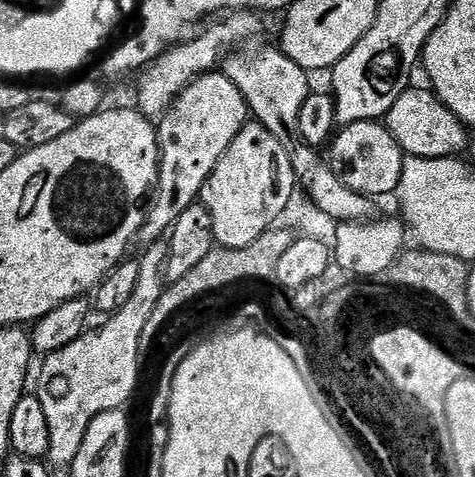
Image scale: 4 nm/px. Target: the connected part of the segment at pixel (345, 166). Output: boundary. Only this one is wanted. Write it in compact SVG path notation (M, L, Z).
M382 121L354 122L342 127L334 135L330 150L330 168L345 188L372 200L383 198L386 194L394 195L398 191L405 155Z

